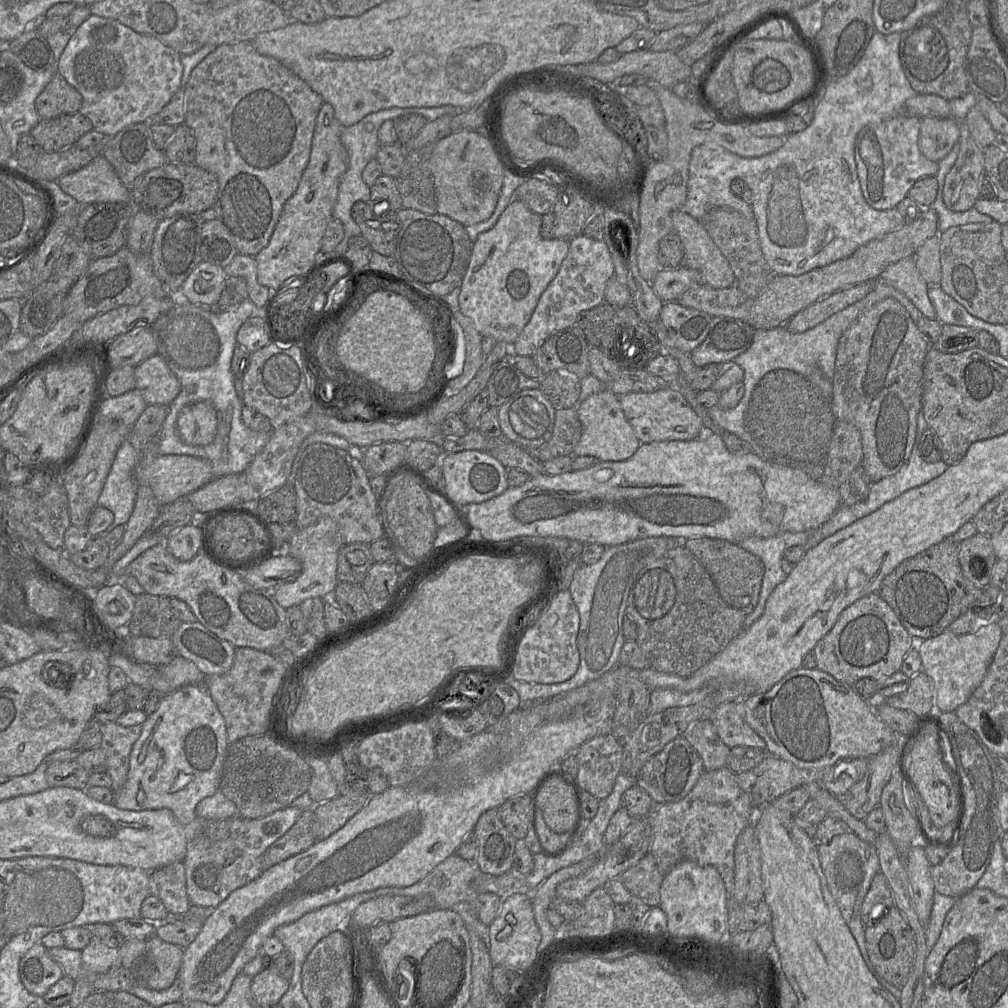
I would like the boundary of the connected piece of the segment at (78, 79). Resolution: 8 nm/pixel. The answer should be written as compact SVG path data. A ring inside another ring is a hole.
M91 14L72 31L57 64L66 81L82 95L79 113L88 118L94 129L107 137L114 137L122 129L137 123L149 123L182 87L181 55L159 39L136 32L121 22Z

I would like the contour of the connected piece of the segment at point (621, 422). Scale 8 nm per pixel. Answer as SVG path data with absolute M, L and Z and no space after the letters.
M605 388L587 397L577 407L581 437L571 456L593 456L600 461L623 461L635 454L641 442L627 421L619 396Z

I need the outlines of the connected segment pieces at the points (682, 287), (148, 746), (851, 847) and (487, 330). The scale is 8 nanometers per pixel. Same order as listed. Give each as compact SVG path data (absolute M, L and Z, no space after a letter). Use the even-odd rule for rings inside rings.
M685 266L661 269L651 283L653 291L664 303L677 301L688 289L701 285L703 284L700 272Z
M189 684L162 695L158 708L148 715L139 738L133 744L127 781L119 792L114 793L113 804L119 809L132 811L167 808L181 824L189 824L197 817L197 804L220 788L227 749L225 719L203 685Z
M845 831L842 834L834 836L827 843L817 843L817 851L828 888L844 921L857 942L868 969L876 980L899 1001L901 997L901 989L896 988L894 985L883 979L871 963L866 948L865 926L861 919L861 906L865 895L870 888L873 877L880 872L879 857L875 845L867 843L853 833Z
M513 200L496 224L480 233L474 242L470 263L460 286L459 307L465 316L472 319L482 337L491 336L497 342L512 345L529 322L542 293L557 275L568 254L569 241L544 239L541 226L541 215L531 211L523 202Z

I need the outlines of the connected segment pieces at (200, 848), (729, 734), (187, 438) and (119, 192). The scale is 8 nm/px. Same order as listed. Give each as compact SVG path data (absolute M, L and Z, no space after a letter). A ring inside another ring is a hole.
M288 806L258 819L245 819L236 816L209 821L204 831L188 844L183 860L186 892L190 903L207 908L216 908L232 891L258 878L263 872L263 854L295 824L301 813L302 810L299 808Z
M742 700L720 704L713 711L710 720L715 725L719 737L728 747L750 746L766 751L765 741L745 720Z
M196 402L185 406L176 421L178 436L188 445L203 446L211 443L216 430L216 411L208 402Z
M102 154L85 167L62 176L57 183L81 205L100 202L131 203L130 190Z

